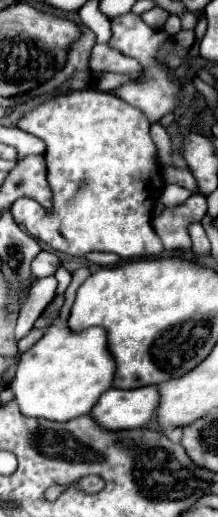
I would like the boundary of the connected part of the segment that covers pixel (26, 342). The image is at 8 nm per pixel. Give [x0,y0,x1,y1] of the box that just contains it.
[18,327,46,353]

